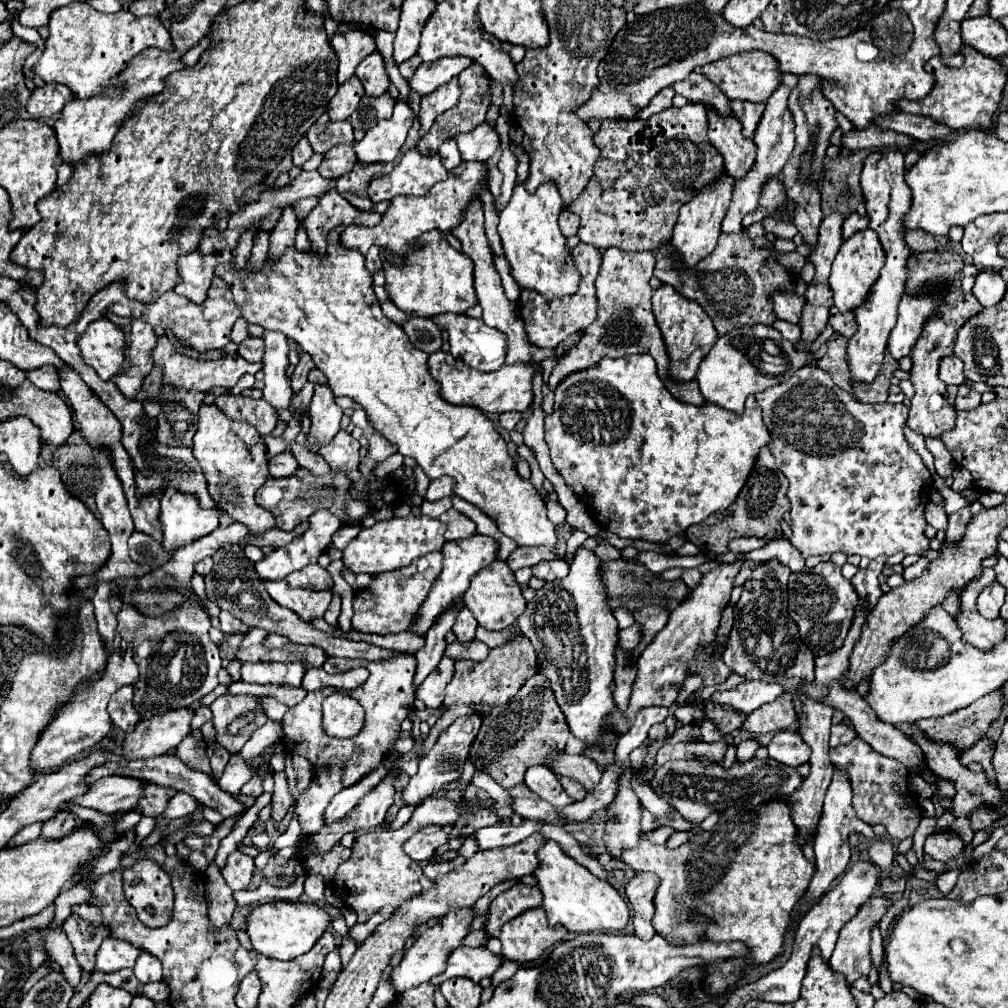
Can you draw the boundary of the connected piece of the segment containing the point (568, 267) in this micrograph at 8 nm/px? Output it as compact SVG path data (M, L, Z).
M524 184L514 188L510 204L500 212L498 234L502 238L504 258L508 260L510 274L520 288L536 290L548 302L564 296L572 296L580 284L580 272L572 262L572 254L566 248L566 238L558 230L558 214L562 212L562 198L556 186L544 184L536 194L528 194Z

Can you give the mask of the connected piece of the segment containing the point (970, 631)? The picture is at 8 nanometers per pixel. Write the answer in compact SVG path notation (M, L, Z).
M983 568L980 578L968 585L968 590L960 594L960 614L956 624L962 632L962 642L972 644L980 650L990 650L996 642L1004 640L1004 620L986 620L978 614L976 601L980 592L996 580L993 568Z

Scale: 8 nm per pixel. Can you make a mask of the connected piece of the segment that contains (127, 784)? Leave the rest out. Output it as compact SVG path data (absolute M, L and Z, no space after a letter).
M108 776L108 778L96 780L88 788L88 792L82 794L80 798L64 802L64 806L60 806L58 812L66 812L68 804L76 804L76 806L98 810L102 814L114 814L116 810L136 808L142 794L144 794L144 788L140 780Z

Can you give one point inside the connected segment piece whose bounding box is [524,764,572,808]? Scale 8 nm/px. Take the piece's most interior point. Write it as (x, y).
(539, 779)

